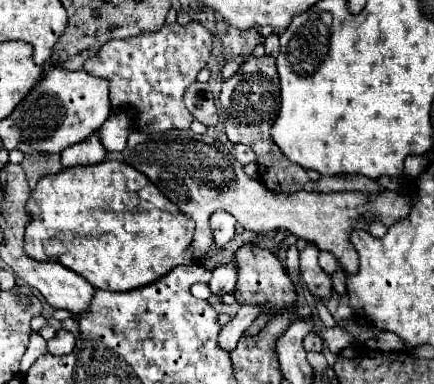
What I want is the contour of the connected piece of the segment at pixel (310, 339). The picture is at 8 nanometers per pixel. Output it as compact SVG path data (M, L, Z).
M309 333L303 339L303 347L305 347L305 351L321 351L323 349L323 339L317 333Z

